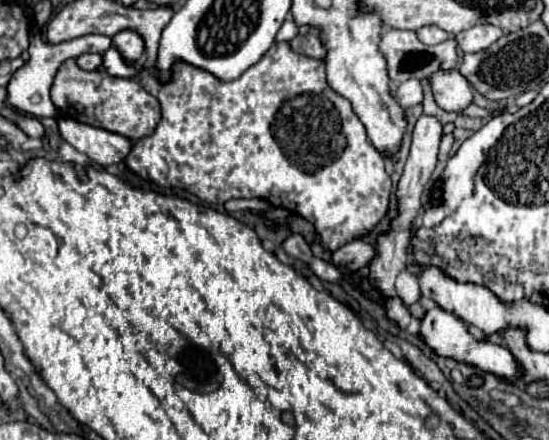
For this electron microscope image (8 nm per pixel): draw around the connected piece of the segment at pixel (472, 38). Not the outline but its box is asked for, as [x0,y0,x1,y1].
[455,25,503,53]

